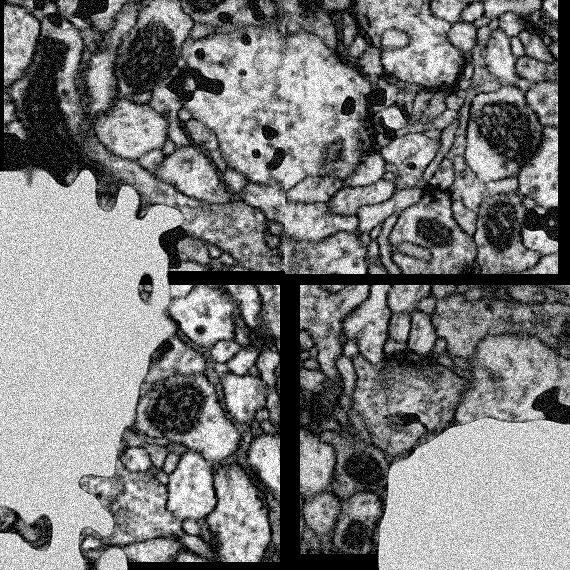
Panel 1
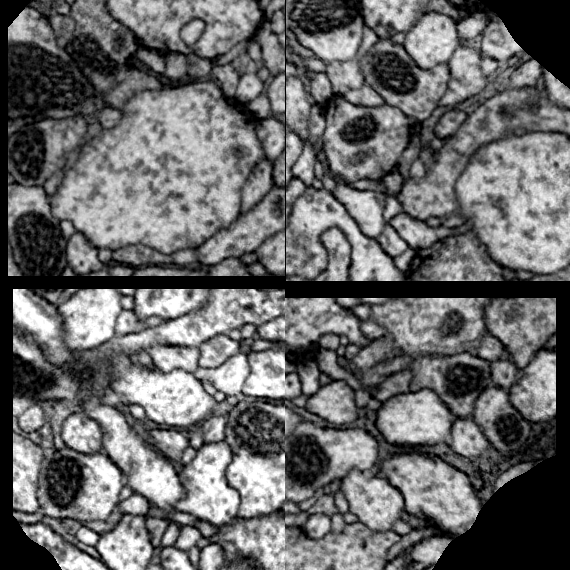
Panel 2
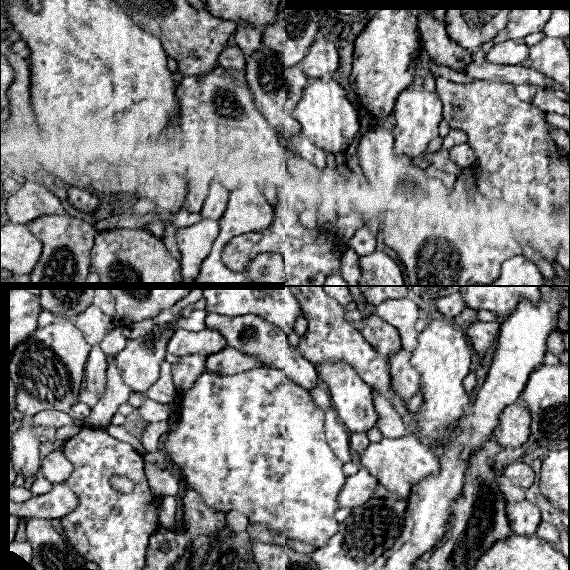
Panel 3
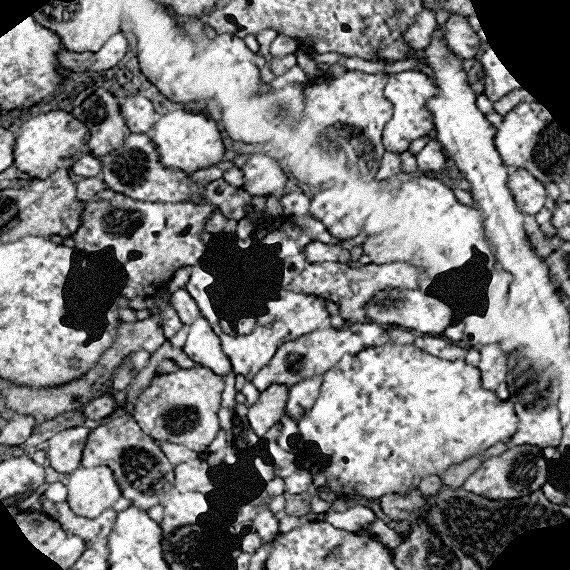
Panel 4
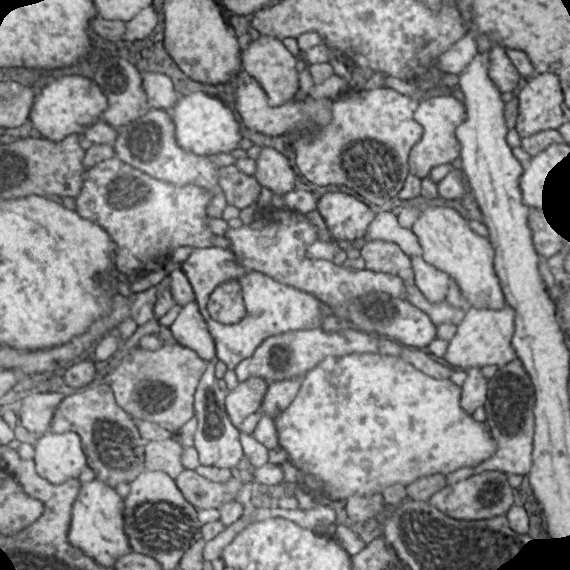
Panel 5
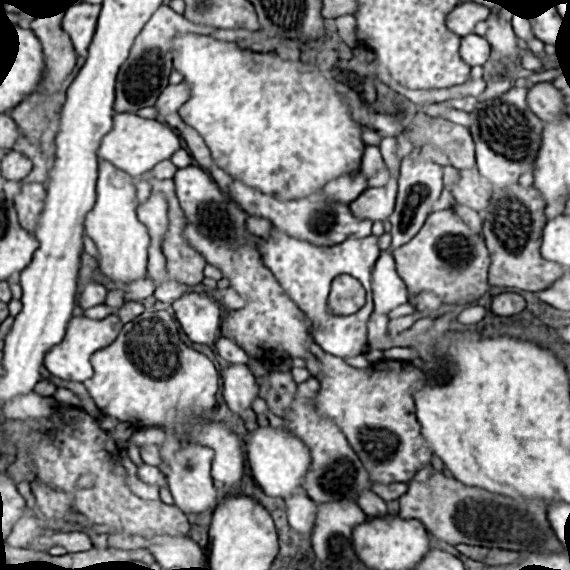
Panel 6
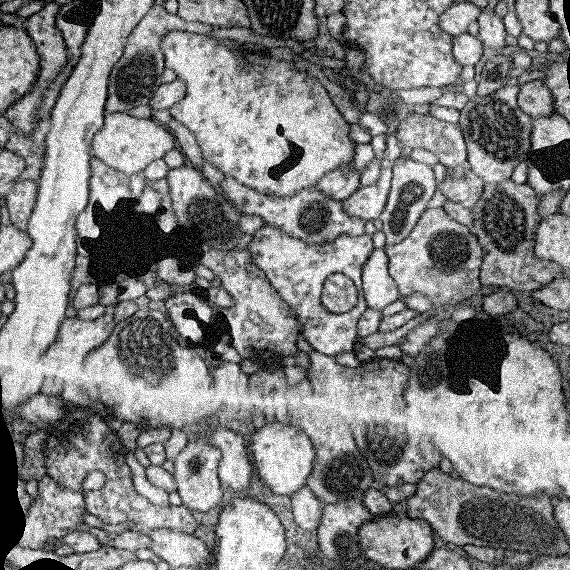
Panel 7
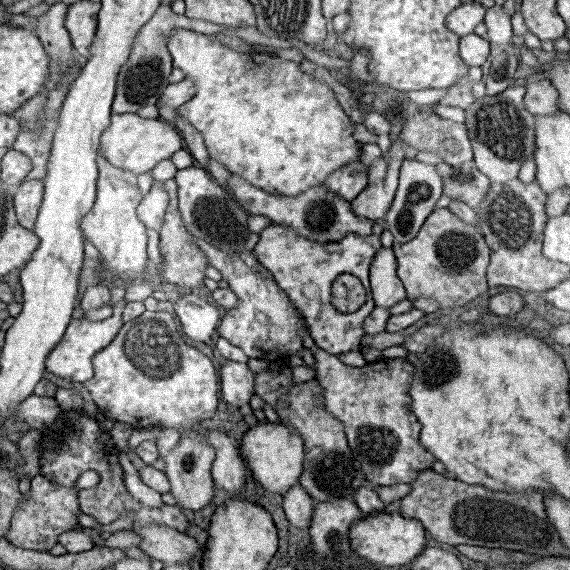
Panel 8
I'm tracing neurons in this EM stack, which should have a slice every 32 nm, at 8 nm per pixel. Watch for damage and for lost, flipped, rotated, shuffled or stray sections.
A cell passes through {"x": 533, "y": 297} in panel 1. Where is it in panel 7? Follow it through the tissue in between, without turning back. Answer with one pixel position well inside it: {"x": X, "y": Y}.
{"x": 500, "y": 303}

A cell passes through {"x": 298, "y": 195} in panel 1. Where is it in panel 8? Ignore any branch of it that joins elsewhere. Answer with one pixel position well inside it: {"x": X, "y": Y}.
{"x": 348, "y": 183}

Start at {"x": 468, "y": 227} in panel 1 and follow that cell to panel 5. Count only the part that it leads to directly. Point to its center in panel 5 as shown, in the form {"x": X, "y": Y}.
{"x": 149, "y": 431}

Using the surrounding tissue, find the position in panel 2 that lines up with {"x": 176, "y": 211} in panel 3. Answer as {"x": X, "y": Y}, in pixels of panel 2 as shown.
{"x": 398, "y": 203}

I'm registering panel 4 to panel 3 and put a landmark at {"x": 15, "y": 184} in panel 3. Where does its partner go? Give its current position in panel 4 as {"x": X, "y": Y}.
{"x": 44, "y": 450}

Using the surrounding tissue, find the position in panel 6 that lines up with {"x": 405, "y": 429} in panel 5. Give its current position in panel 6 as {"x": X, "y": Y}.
{"x": 248, "y": 101}

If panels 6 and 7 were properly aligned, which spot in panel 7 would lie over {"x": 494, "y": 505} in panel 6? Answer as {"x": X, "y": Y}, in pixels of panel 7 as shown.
{"x": 501, "y": 505}

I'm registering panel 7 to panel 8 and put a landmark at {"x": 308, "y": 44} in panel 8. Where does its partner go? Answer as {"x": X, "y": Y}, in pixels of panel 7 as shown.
{"x": 301, "y": 43}

